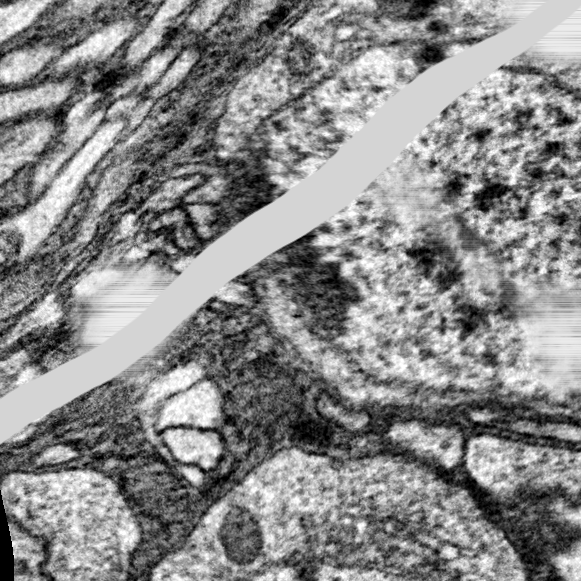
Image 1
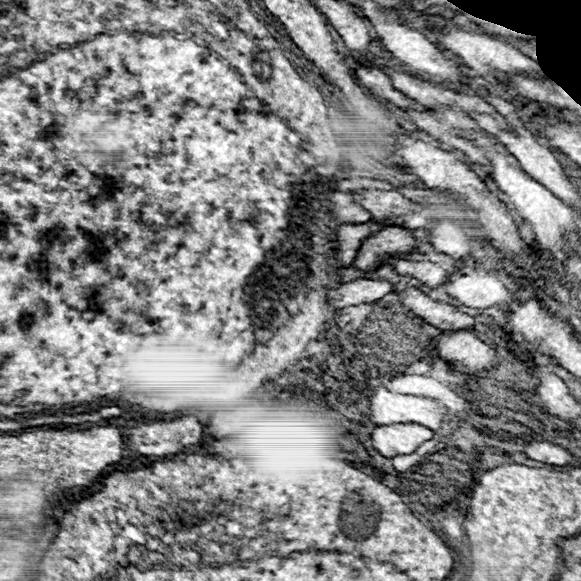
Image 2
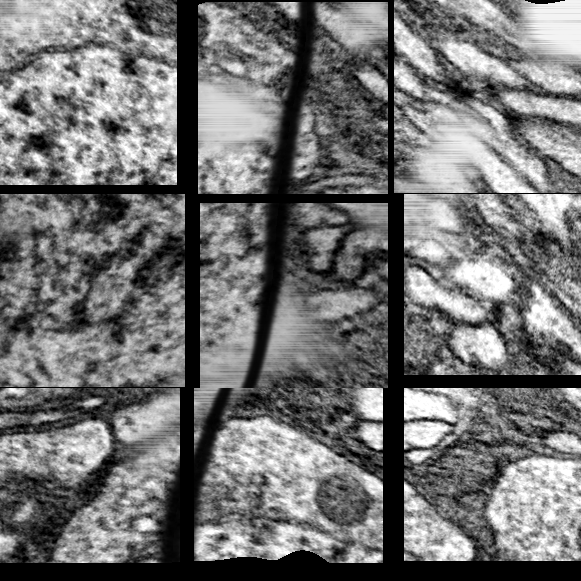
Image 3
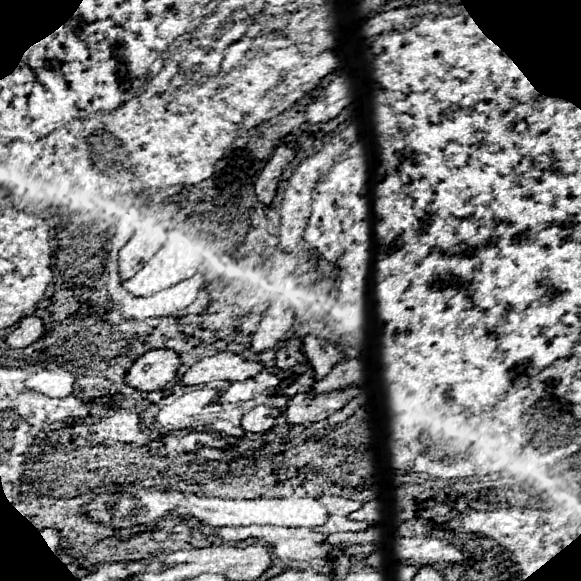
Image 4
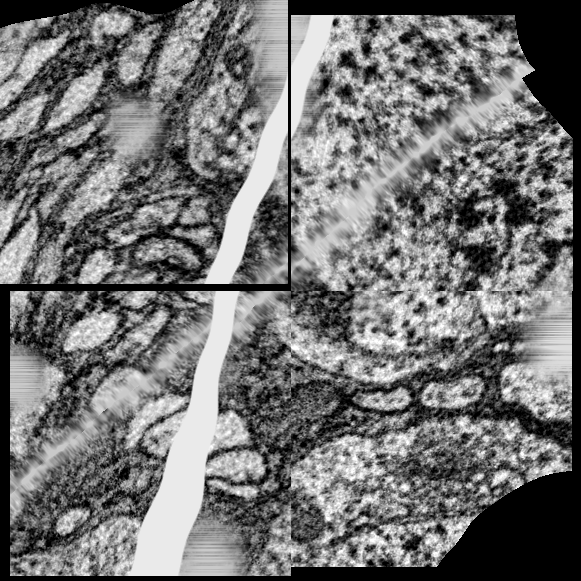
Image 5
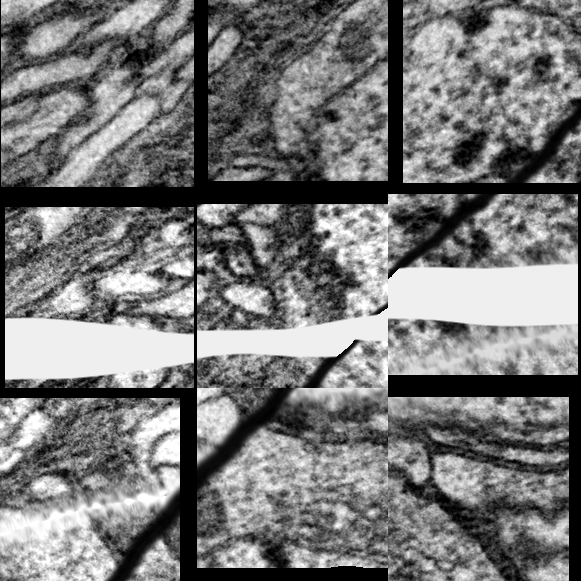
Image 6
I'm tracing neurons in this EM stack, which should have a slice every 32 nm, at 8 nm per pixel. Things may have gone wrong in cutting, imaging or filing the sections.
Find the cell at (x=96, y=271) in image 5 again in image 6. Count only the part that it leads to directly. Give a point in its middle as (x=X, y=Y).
(x=175, y=233)

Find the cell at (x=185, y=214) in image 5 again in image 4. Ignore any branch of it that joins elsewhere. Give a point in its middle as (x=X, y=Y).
(x=352, y=371)

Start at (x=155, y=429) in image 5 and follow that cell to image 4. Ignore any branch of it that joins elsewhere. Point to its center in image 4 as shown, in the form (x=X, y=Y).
(x=177, y=258)

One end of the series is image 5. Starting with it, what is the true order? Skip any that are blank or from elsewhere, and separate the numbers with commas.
5, 2, 3, 1, 6, 4

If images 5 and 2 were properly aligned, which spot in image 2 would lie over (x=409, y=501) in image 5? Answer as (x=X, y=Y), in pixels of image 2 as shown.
(x=235, y=545)

